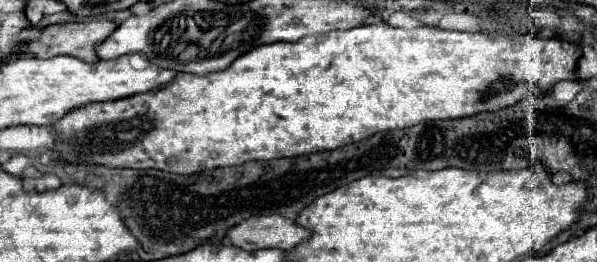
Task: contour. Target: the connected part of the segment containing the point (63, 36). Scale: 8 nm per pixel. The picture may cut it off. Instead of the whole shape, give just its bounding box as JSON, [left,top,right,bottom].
[26,19,116,63]

